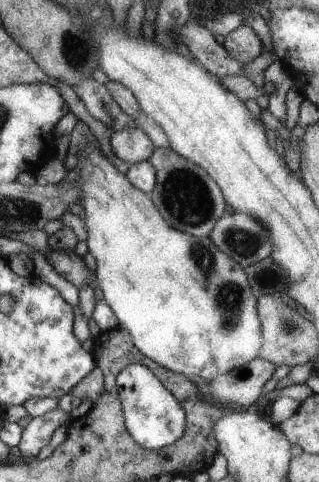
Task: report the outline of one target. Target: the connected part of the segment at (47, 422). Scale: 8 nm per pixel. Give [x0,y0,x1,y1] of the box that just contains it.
[18,407,71,459]

